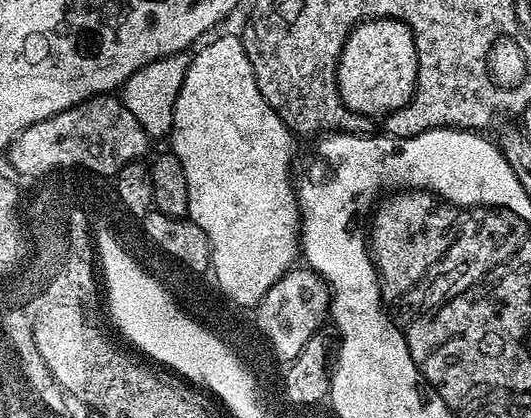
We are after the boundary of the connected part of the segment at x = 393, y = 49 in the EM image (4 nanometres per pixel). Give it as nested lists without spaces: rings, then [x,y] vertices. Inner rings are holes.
[[[369,18],[352,29],[336,67],[336,88],[352,113],[363,117],[384,117],[396,112],[412,98],[416,81],[416,40],[404,21]]]

